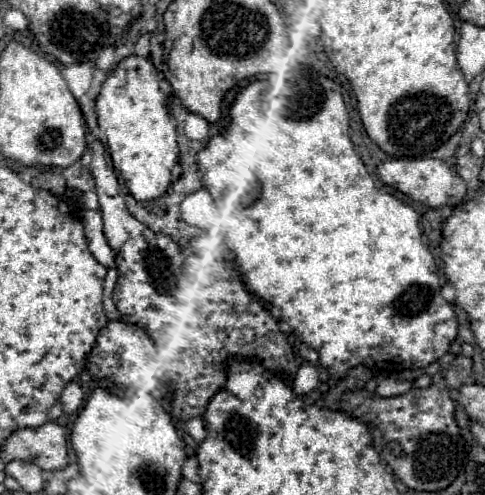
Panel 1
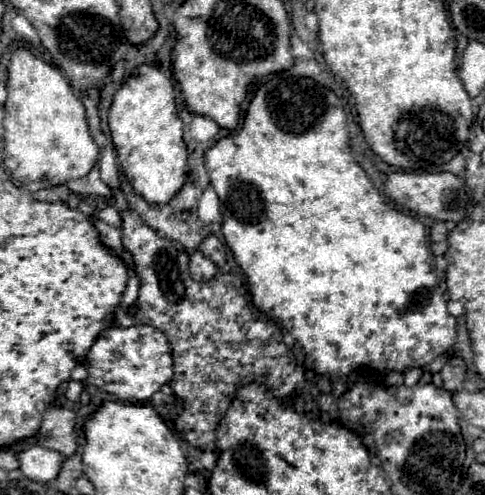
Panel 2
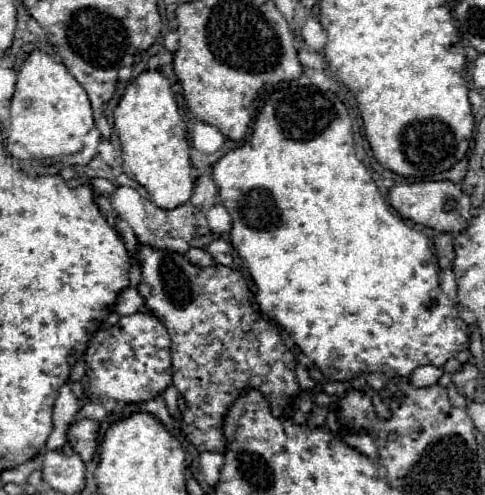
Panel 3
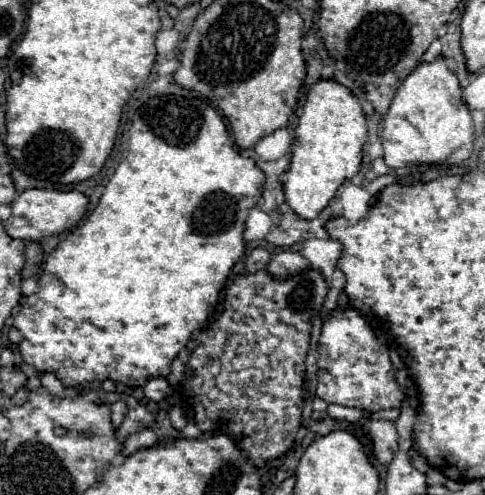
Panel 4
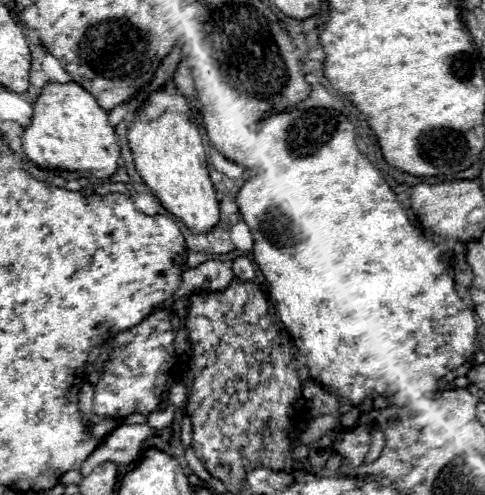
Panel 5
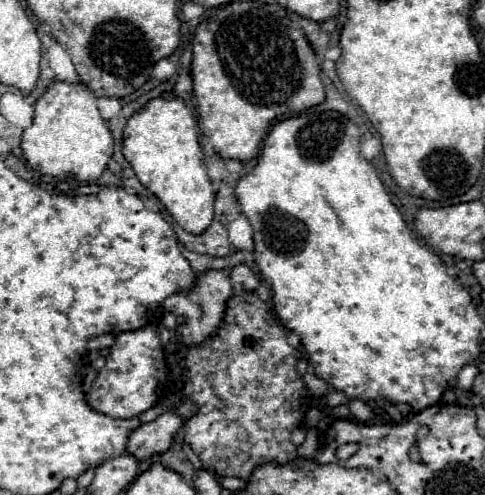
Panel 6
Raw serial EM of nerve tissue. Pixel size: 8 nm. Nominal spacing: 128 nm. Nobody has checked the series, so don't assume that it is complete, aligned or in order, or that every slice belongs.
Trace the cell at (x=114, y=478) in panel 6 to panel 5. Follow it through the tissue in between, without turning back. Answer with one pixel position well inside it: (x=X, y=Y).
(x=97, y=489)

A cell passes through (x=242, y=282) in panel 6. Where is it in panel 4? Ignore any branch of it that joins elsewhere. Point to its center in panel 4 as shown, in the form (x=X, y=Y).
(x=258, y=259)

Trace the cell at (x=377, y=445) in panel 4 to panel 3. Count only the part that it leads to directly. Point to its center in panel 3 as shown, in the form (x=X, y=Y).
(x=82, y=436)

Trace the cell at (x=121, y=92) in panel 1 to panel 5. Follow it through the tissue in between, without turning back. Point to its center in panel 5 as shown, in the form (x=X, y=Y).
(x=168, y=150)

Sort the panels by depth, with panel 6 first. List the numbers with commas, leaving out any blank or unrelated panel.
6, 5, 4, 3, 2, 1

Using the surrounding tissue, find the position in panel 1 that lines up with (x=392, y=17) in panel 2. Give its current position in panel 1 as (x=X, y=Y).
(x=396, y=13)

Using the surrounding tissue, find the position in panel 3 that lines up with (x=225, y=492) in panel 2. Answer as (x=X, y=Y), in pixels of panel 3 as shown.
(x=220, y=486)

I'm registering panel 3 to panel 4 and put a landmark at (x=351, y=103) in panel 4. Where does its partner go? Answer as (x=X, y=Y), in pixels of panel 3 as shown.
(x=133, y=103)

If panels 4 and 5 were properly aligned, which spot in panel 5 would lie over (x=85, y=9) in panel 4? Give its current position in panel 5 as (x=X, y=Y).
(x=394, y=8)

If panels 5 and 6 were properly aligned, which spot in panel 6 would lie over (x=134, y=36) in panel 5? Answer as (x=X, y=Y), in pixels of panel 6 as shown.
(x=132, y=35)

